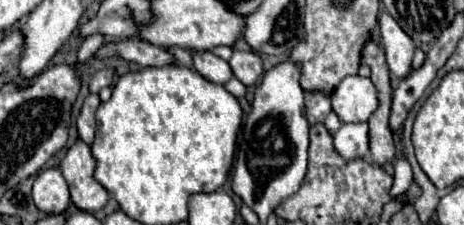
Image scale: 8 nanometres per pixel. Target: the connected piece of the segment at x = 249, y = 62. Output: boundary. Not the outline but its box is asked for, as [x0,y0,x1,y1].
[229,51,263,87]

